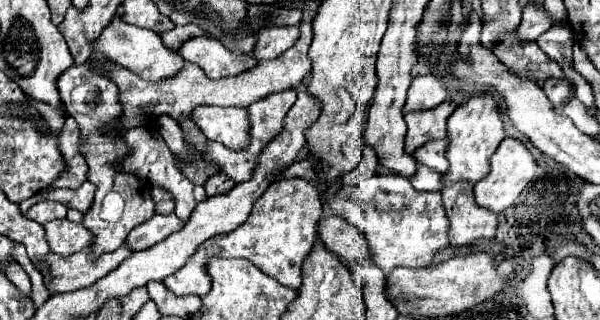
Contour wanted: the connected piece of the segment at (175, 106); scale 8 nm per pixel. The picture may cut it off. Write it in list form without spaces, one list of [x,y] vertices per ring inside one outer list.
[[[303,19],[299,23],[299,39],[295,41],[295,45],[291,49],[287,49],[281,57],[271,59],[271,61],[259,61],[255,69],[241,73],[237,77],[225,77],[225,79],[209,79],[197,65],[193,63],[185,63],[183,69],[179,73],[175,73],[173,77],[169,77],[167,81],[145,81],[141,77],[137,77],[133,71],[109,61],[103,55],[91,55],[89,63],[93,65],[93,71],[97,73],[105,73],[105,77],[109,77],[117,89],[119,89],[119,105],[123,109],[121,117],[115,121],[115,125],[111,129],[107,129],[107,133],[125,133],[129,129],[135,127],[145,127],[151,131],[151,127],[155,127],[157,119],[161,115],[169,115],[173,119],[181,117],[181,115],[191,115],[195,105],[221,105],[221,107],[247,107],[253,101],[259,101],[271,93],[281,93],[285,89],[295,89],[299,83],[305,83],[311,75],[311,59],[307,57],[307,49],[311,45],[313,39],[313,29],[311,29],[311,19]]]

